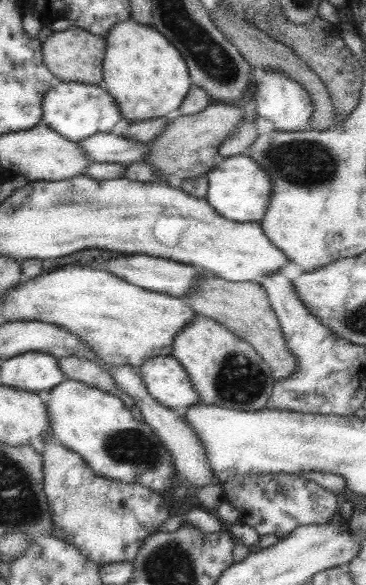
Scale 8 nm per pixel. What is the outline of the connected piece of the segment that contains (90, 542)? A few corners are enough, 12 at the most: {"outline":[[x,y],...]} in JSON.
{"outline":[[46,433],[50,533],[99,567],[170,516],[138,483],[93,475]]}

